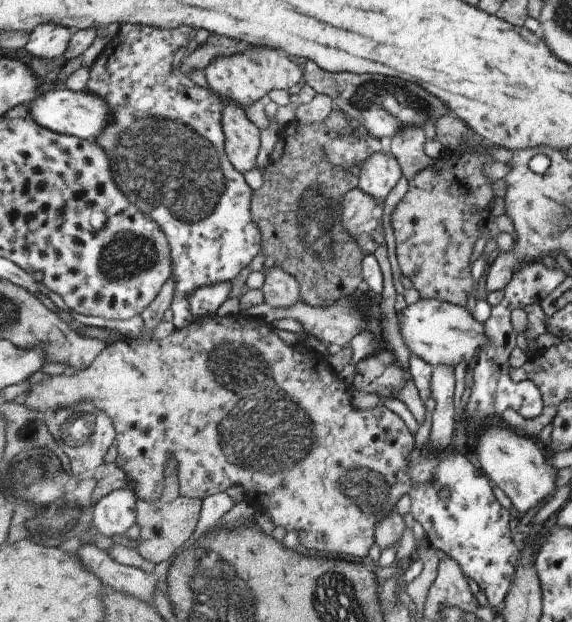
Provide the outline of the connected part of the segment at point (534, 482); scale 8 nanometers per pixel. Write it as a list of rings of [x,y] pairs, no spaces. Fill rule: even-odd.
[[[488,425],[482,431],[476,431],[476,465],[492,485],[496,485],[512,503],[516,513],[524,515],[540,503],[548,503],[556,493],[556,469],[548,465],[548,459],[540,453],[532,437],[520,435],[502,425]]]

